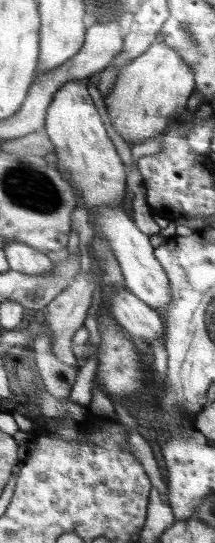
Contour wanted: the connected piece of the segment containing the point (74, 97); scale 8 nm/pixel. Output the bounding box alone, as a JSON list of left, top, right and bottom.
[45,78,125,226]

